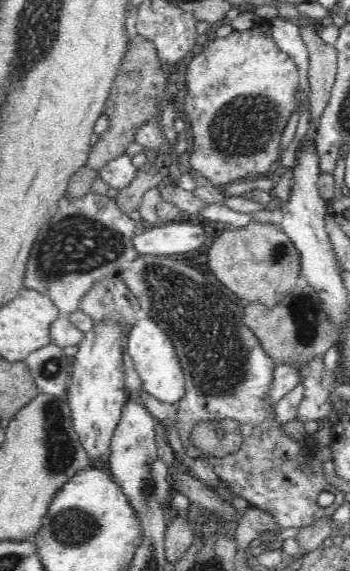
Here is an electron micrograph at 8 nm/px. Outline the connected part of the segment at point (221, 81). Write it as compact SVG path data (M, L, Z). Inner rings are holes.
M261 19L248 31L233 30L225 38L215 38L206 51L189 62L185 70L185 86L187 91L183 111L188 114L193 131L193 147L189 151L192 168L218 189L263 176L279 158L281 136L295 109L294 100L300 88L296 62L273 41L270 21Z

